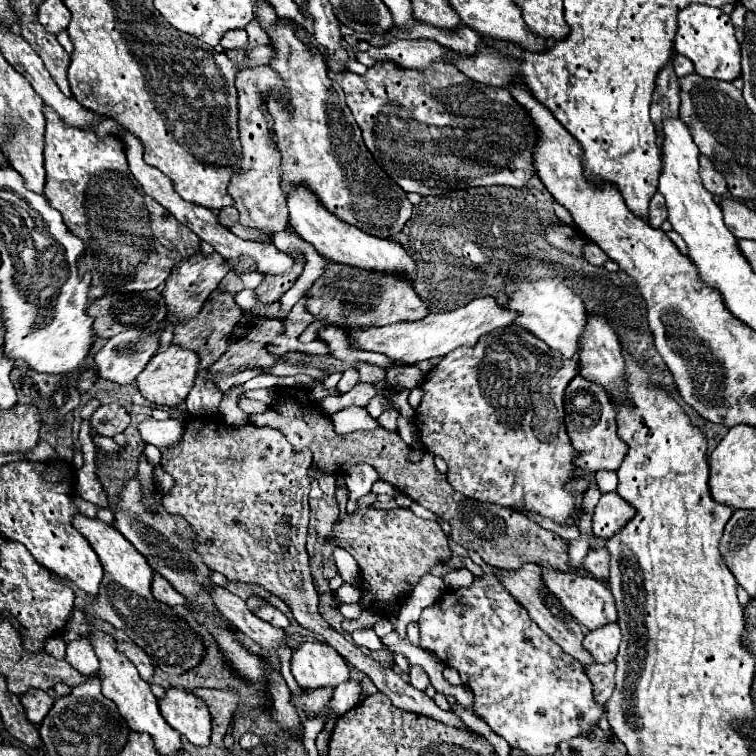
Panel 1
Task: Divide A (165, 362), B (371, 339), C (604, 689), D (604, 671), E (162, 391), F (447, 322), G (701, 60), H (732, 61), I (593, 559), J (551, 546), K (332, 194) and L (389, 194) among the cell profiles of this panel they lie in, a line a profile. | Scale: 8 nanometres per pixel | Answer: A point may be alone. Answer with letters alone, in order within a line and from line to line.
A E
B F
C D
G H
I
J
K L

